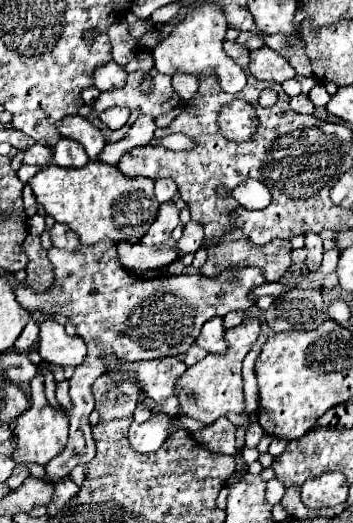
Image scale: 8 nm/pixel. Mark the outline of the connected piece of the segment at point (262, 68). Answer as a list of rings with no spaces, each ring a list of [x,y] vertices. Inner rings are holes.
[[[267,46],[251,52],[249,70],[257,80],[283,82],[283,80],[289,80],[295,76],[295,70],[291,68],[291,64]]]

